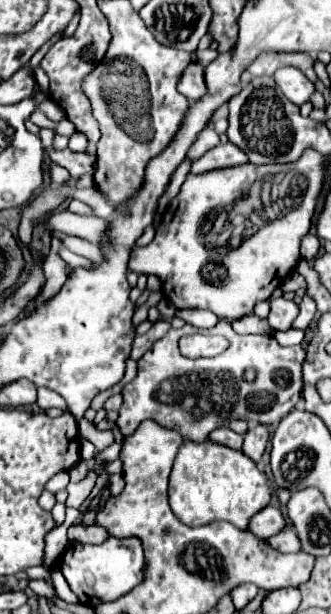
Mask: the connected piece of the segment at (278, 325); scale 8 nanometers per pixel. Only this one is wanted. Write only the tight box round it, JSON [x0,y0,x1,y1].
[268,297,298,329]

